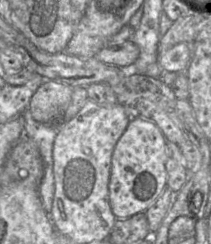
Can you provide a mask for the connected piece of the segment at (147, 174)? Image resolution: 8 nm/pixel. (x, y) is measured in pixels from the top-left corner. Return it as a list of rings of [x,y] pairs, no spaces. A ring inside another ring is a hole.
[[[131,117],[112,154],[109,201],[117,219],[144,213],[167,187],[166,143],[156,124],[141,117]]]

